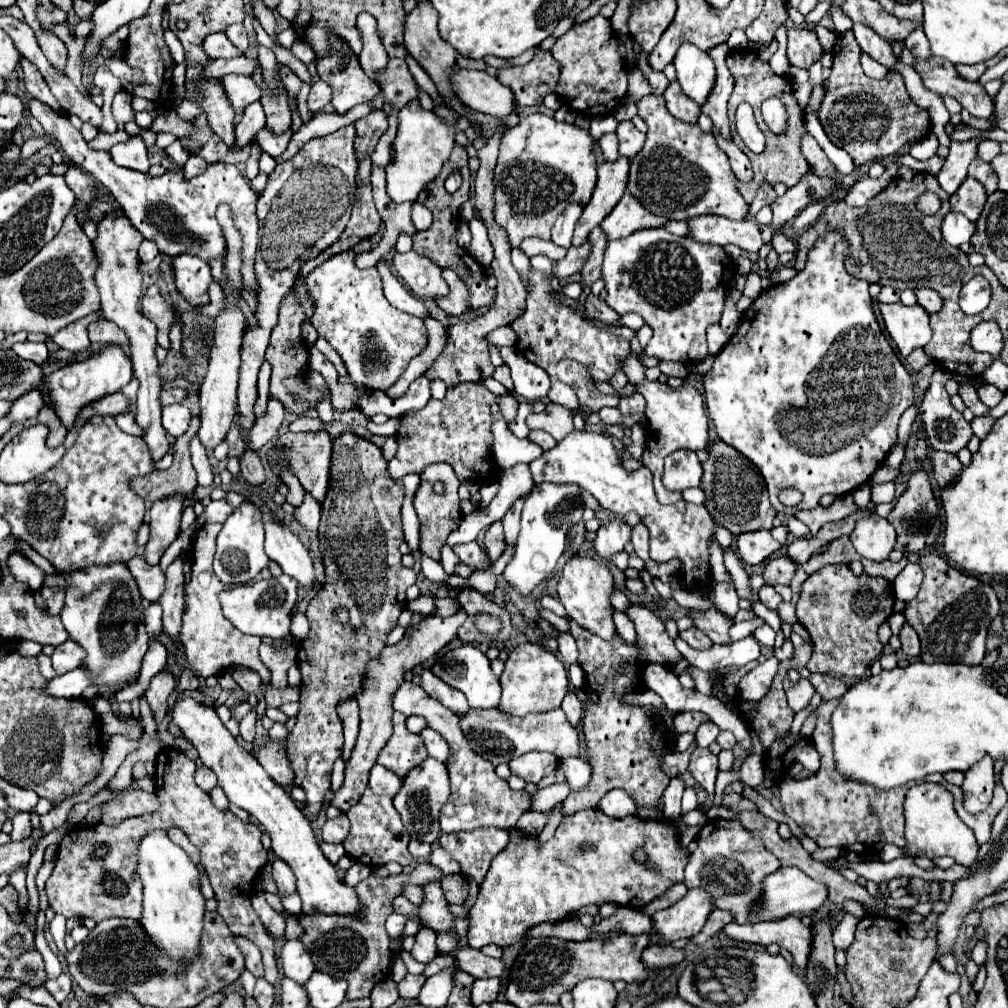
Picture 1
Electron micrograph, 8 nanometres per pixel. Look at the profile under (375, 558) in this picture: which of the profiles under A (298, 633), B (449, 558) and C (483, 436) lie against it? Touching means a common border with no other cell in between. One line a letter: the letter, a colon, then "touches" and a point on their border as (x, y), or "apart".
A: touches (309, 628)
B: apart
C: touches (389, 473)

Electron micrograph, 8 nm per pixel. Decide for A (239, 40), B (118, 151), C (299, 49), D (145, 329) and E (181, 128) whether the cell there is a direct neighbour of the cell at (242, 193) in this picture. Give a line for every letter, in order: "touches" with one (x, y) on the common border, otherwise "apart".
A: apart
B: touches (125, 167)
C: apart
D: touches (130, 220)
E: apart

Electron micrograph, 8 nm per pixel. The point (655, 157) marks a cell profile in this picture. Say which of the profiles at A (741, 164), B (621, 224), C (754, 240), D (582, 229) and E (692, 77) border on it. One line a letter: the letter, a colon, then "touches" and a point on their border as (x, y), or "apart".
A: touches (725, 154)
B: touches (645, 207)
C: touches (718, 215)
D: touches (628, 174)
E: apart

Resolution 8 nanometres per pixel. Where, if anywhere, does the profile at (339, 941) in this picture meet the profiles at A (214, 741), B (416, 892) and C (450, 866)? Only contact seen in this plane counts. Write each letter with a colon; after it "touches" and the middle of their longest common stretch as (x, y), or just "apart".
A: touches (344, 914)
B: touches (411, 884)
C: touches (436, 866)

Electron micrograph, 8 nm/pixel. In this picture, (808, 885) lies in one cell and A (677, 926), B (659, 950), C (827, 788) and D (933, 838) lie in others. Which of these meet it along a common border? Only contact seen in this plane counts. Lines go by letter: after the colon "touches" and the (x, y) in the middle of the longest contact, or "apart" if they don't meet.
A: apart
B: apart
C: apart
D: apart

